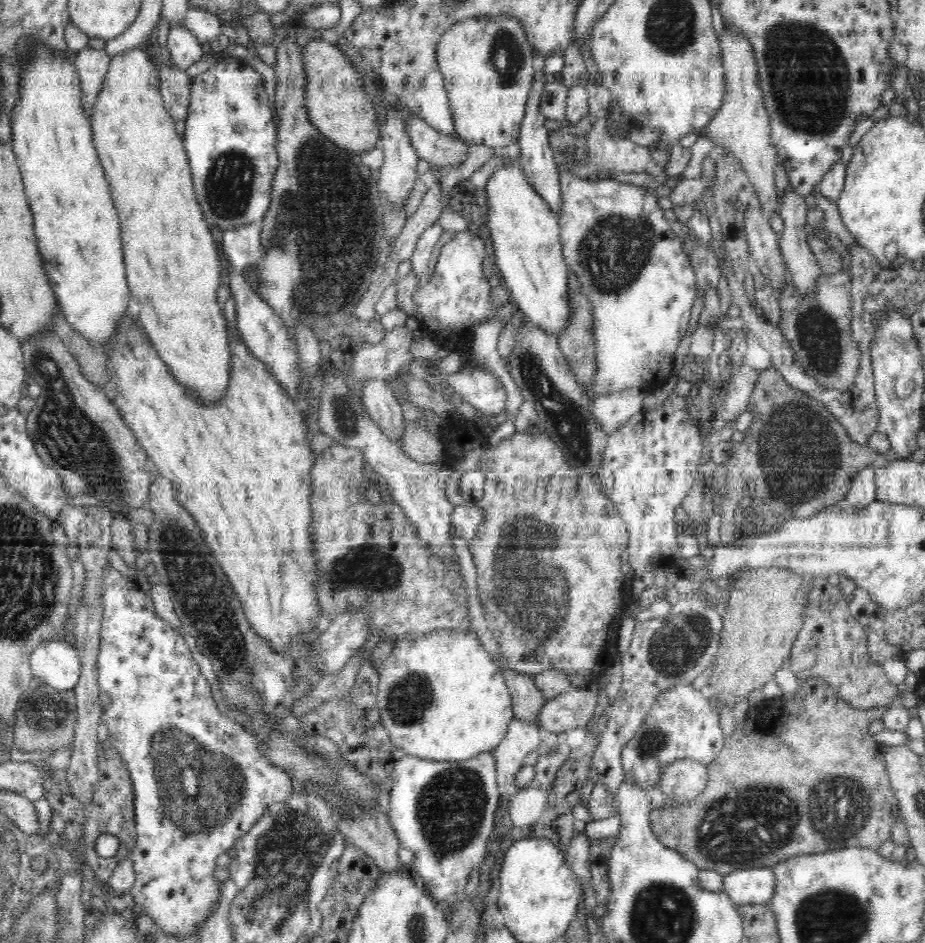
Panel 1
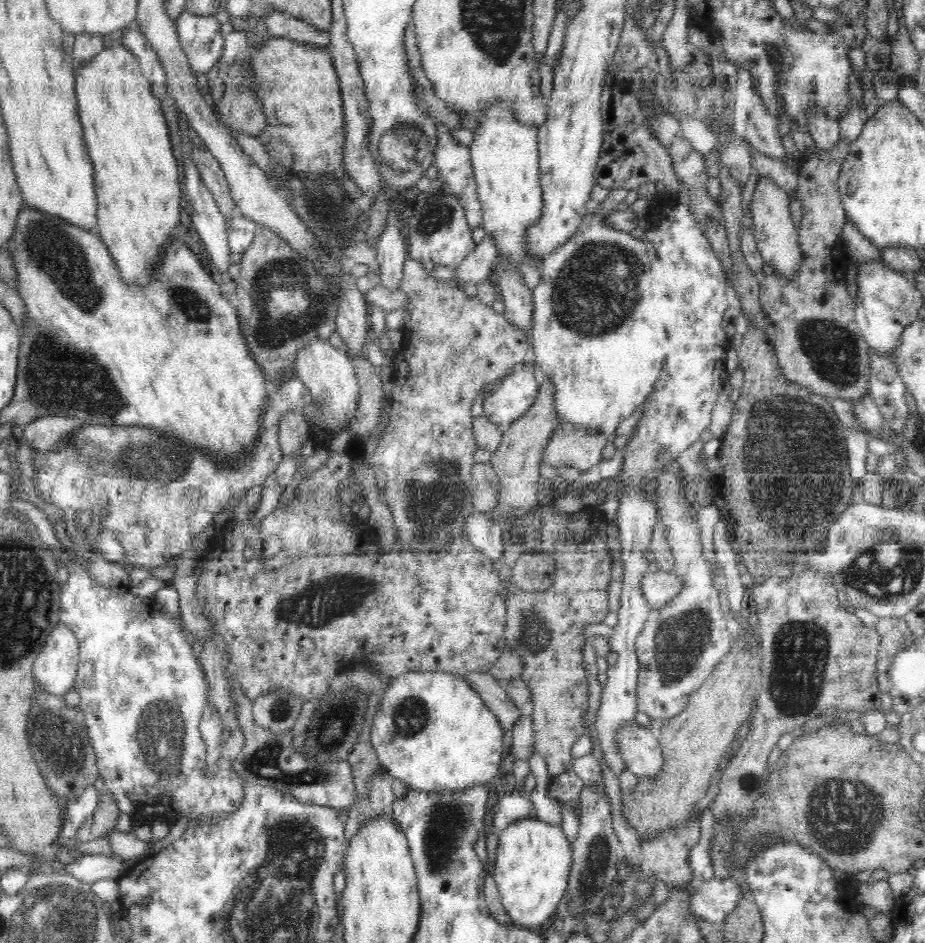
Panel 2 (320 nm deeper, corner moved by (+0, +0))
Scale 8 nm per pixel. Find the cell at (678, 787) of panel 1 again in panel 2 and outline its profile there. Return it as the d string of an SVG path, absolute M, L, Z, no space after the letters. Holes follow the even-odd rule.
M637 719L617 730L617 751L630 772L640 779L653 779L662 768L663 752L652 728L640 726Z

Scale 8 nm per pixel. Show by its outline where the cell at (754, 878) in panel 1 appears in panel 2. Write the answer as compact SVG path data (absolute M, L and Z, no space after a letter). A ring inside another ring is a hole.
M712 878L698 884L689 898L689 910L706 922L722 925L741 899L741 888L733 878Z

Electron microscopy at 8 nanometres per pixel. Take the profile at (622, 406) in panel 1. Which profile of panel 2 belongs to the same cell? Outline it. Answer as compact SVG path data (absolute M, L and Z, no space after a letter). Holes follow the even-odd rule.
M562 424L548 439L541 462L552 468L573 466L586 472L602 460L602 450L610 439L606 434L595 434L581 426Z

